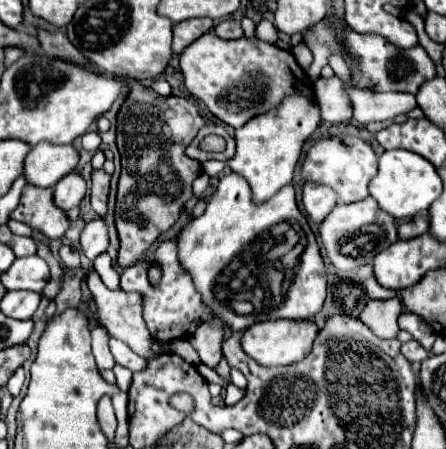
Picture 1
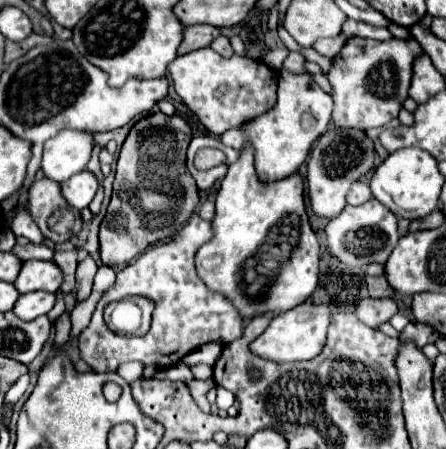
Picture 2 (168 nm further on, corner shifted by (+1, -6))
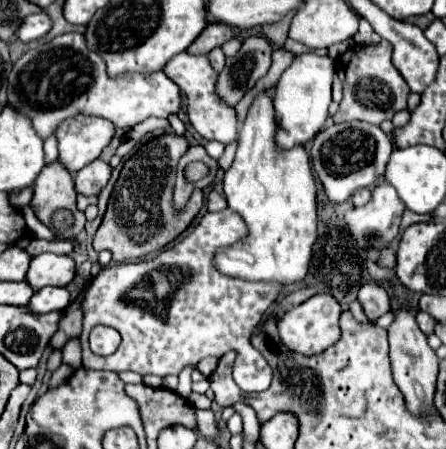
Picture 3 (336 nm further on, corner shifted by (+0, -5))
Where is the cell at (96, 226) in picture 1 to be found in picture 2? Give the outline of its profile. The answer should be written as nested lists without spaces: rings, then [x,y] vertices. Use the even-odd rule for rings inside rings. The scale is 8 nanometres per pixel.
[[[91,256],[79,262],[77,266],[77,300],[85,300],[93,286],[93,276],[97,272],[97,264]]]

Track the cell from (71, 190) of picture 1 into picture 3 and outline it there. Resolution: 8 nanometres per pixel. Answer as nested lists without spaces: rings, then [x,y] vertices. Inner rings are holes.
[[[100,159],[88,163],[86,167],[74,173],[76,191],[82,195],[98,195],[106,187],[110,173],[112,173],[112,167]]]

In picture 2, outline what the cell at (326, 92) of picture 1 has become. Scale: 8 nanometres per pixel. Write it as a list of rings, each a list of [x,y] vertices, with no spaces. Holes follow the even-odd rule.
[[[349,38],[341,52],[333,58],[327,72],[327,80],[333,88],[333,124],[337,128],[379,128],[393,120],[401,104],[407,98],[411,84],[413,60],[423,54],[423,48],[413,40],[369,40],[369,38]]]

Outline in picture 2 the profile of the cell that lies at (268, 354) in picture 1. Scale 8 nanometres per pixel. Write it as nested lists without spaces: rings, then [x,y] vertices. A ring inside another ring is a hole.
[[[311,302],[299,304],[297,308],[283,312],[271,320],[267,330],[257,336],[251,342],[251,352],[255,356],[261,356],[263,360],[271,362],[299,362],[299,360],[311,360],[315,358],[321,348],[325,346],[325,336],[327,336],[327,326],[331,322],[331,312],[327,306],[315,306]]]

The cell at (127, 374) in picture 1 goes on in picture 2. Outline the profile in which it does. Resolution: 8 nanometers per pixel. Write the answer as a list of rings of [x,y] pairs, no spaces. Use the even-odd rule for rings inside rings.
[[[127,362],[127,364],[121,364],[117,370],[117,374],[121,374],[125,378],[125,382],[135,382],[137,378],[141,378],[143,374],[143,364],[141,362]]]

